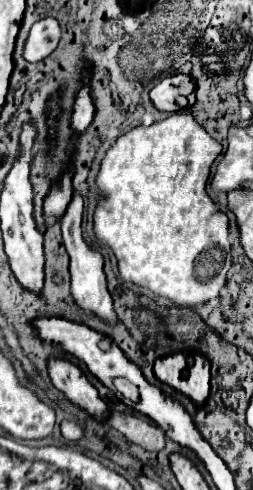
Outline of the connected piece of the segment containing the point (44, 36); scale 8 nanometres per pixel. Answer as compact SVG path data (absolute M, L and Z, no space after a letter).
M56 18L38 20L32 26L30 36L26 40L24 58L28 62L40 62L56 50L58 42L60 42L60 24L58 24L58 20Z

